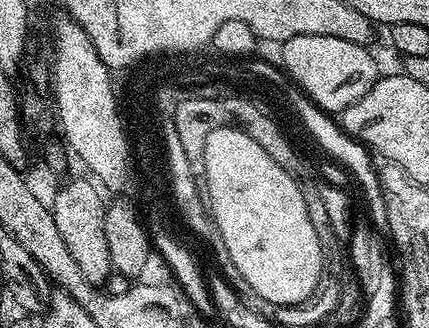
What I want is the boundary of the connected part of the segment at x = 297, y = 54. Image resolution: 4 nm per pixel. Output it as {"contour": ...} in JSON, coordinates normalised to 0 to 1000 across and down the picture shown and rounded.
{"contour":[[[690,110],[662,125],[655,171],[664,180],[662,216],[671,241],[702,271],[739,323],[769,348],[790,348],[818,311],[846,299],[855,274],[879,247],[876,195],[869,186],[867,155],[848,134],[828,128],[800,128],[800,116],[772,116],[769,110]]]}

